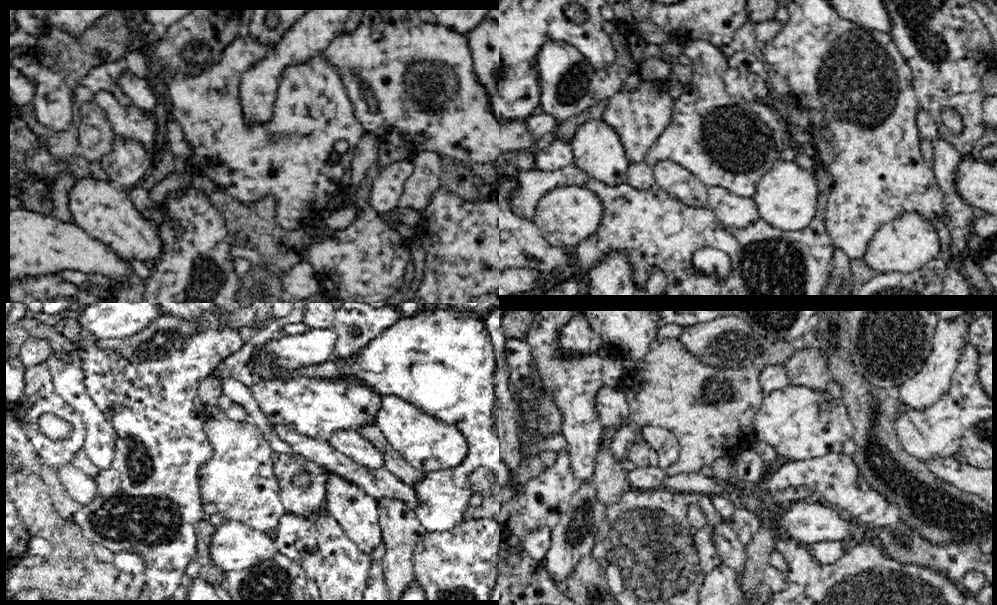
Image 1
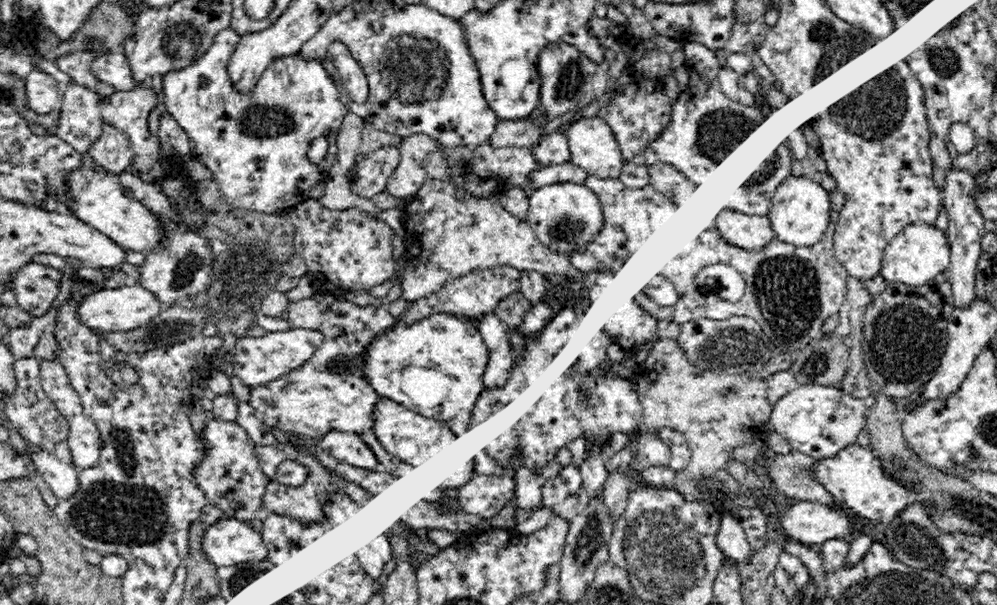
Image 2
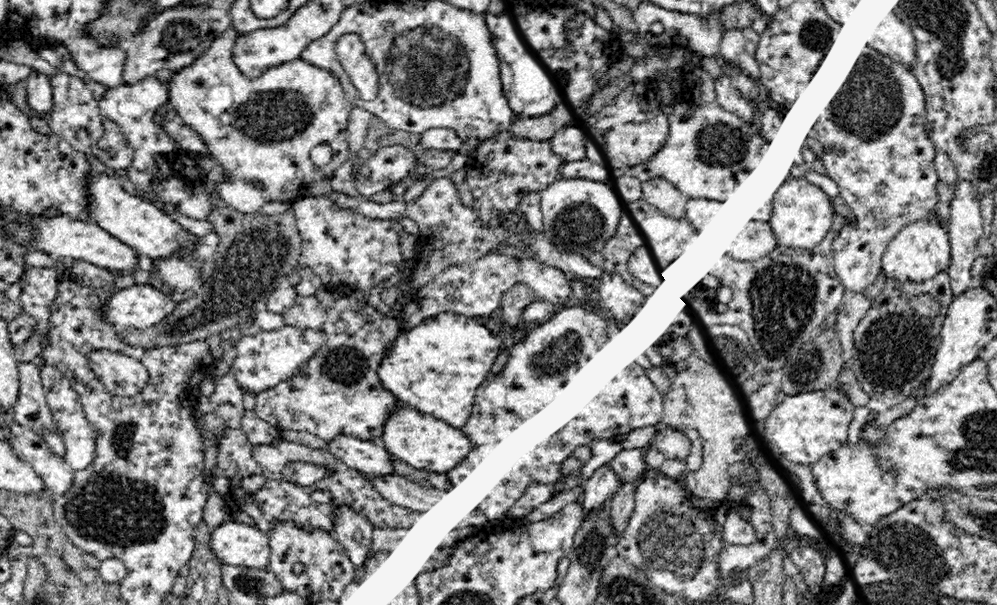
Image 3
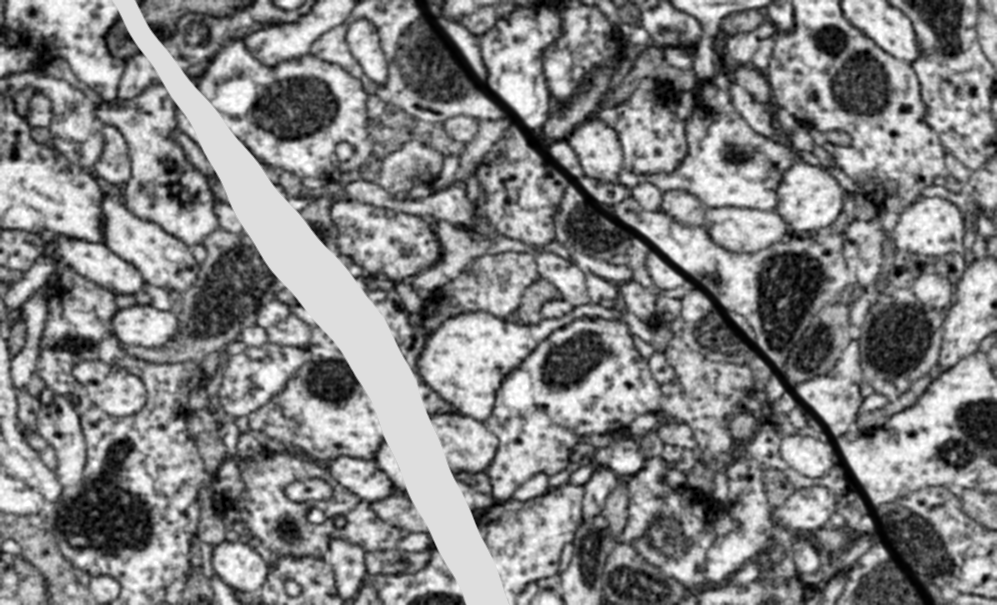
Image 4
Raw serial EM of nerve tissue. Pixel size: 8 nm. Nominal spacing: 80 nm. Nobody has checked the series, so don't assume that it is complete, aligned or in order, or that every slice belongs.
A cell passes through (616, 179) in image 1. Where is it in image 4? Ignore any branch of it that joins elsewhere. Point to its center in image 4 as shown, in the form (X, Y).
(598, 146)

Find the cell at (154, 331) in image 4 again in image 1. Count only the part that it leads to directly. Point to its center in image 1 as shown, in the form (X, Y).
(121, 315)

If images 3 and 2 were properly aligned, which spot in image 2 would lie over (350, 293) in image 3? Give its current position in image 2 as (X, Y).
(347, 297)

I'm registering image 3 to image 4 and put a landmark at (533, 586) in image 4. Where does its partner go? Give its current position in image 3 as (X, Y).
(530, 602)

